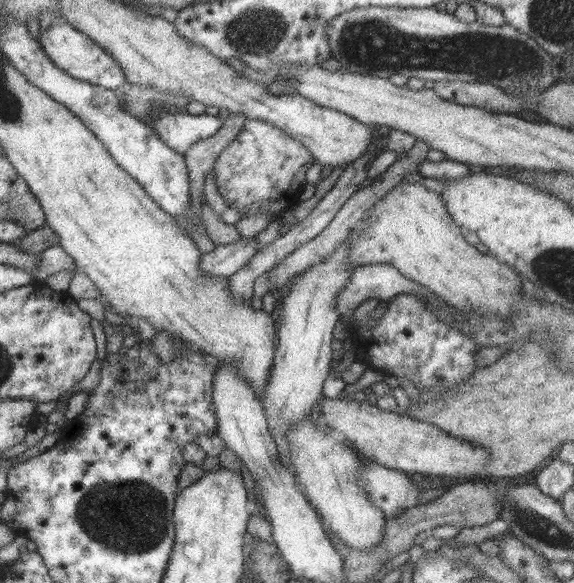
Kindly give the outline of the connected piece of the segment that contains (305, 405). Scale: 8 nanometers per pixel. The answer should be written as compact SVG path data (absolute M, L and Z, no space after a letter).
M347 236L338 243L337 248L329 254L329 258L309 266L303 274L293 279L291 287L281 306L279 323L275 326L277 347L273 353L273 363L269 369L269 377L265 383L265 391L261 397L263 414L267 428L273 436L273 442L278 452L278 461L291 468L288 455L287 430L299 418L307 416L315 399L321 395L321 385L325 377L331 372L329 363L333 361L331 349L331 330L340 319L339 312L335 310L335 297L339 289L349 281L353 271L353 264L347 262L350 243Z

